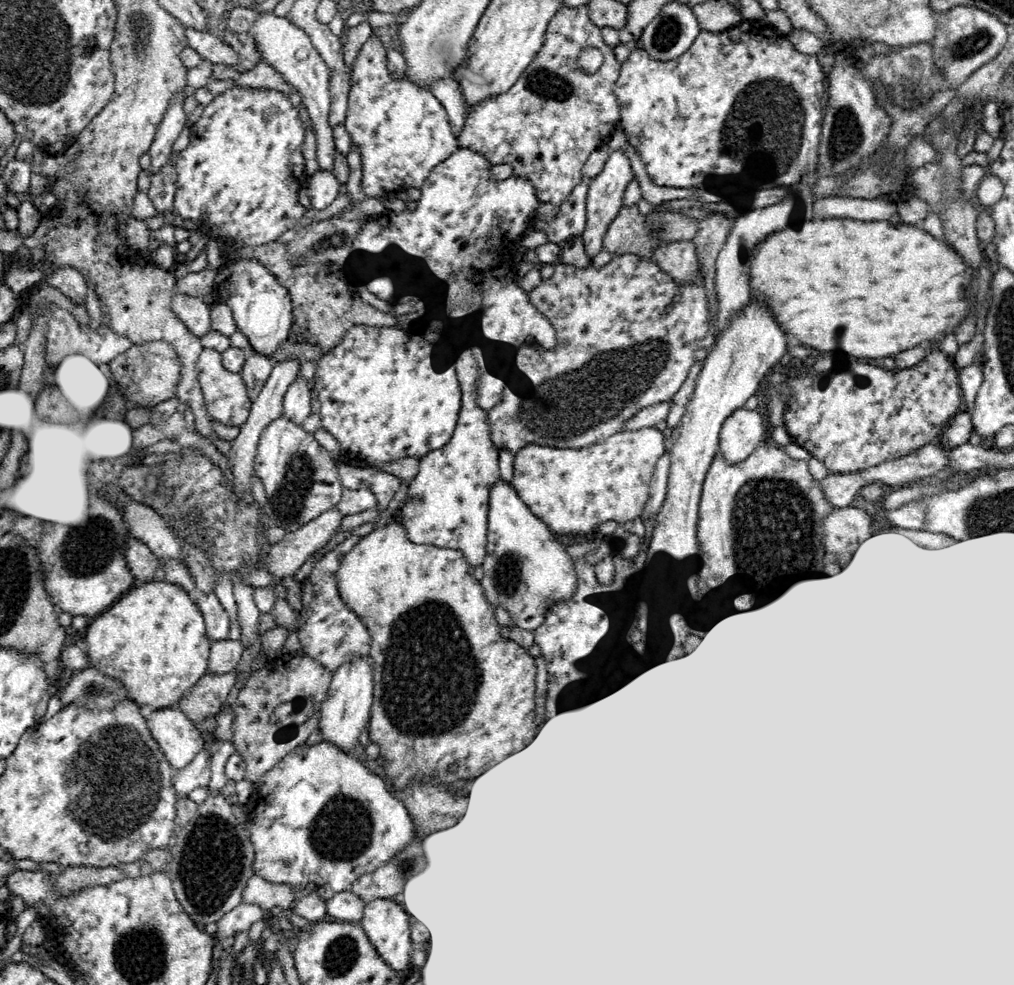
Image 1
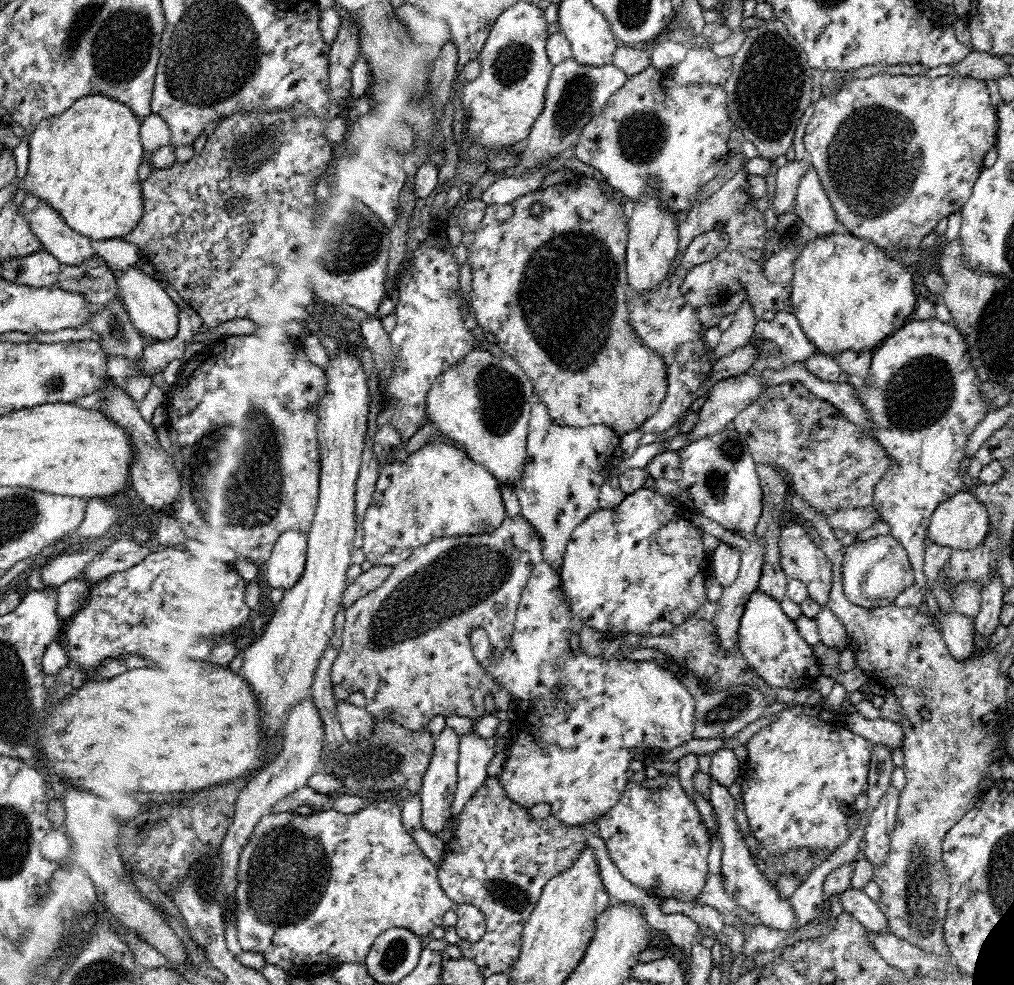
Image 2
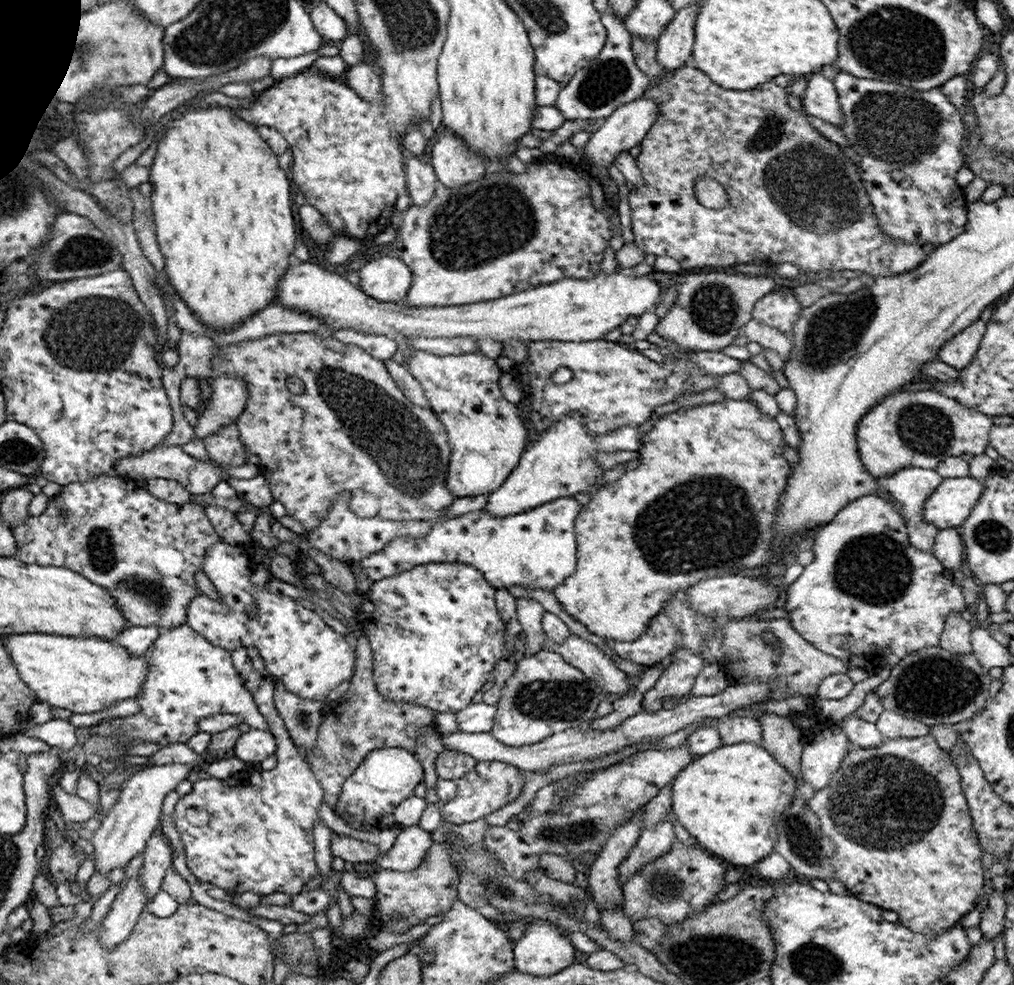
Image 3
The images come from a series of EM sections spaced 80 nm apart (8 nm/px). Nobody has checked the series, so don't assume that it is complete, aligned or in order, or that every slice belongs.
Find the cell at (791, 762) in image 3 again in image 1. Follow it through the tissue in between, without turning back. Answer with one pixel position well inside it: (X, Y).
(207, 696)

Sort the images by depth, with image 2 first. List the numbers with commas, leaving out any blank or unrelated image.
2, 1, 3

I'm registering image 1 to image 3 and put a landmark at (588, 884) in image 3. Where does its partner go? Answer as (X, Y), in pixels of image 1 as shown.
(108, 474)

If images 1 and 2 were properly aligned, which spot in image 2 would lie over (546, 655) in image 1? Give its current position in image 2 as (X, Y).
(455, 329)

